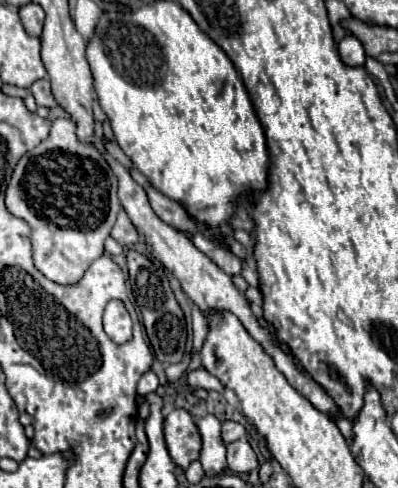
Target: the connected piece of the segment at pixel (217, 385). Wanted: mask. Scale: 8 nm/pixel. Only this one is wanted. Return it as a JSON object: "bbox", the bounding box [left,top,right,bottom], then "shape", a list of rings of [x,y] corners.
{"bbox":[187,369,225,393],"shape":[[[201,369],[201,371],[191,371],[191,373],[187,375],[187,381],[189,381],[189,385],[193,385],[193,387],[203,387],[203,389],[207,389],[207,391],[213,389],[213,391],[225,393],[223,383],[221,383],[215,375],[207,373],[205,369]]]}

